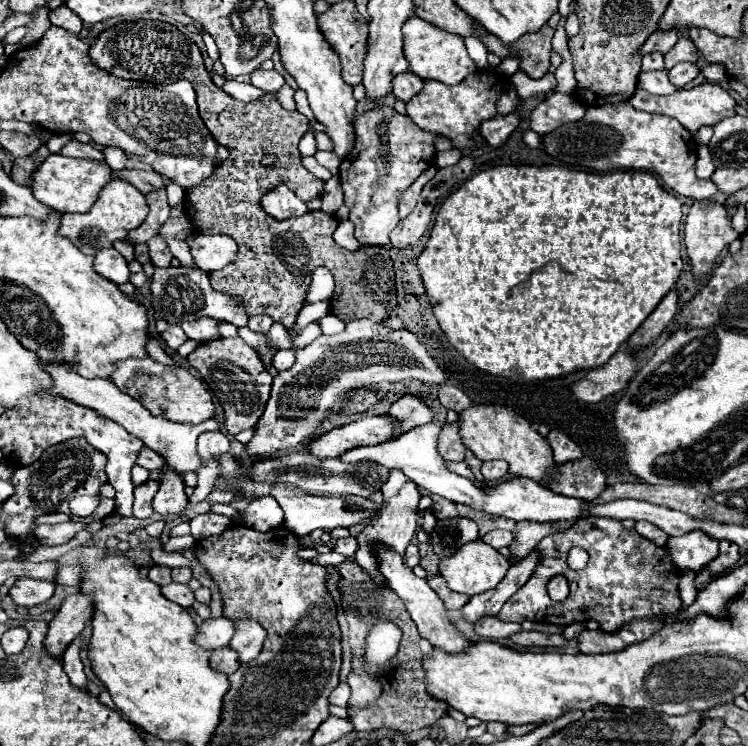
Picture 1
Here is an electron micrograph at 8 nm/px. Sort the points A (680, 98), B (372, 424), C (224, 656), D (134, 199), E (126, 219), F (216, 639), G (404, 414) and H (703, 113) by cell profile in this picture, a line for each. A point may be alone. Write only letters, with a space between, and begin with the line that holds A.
A H
B
C
D E
F
G

